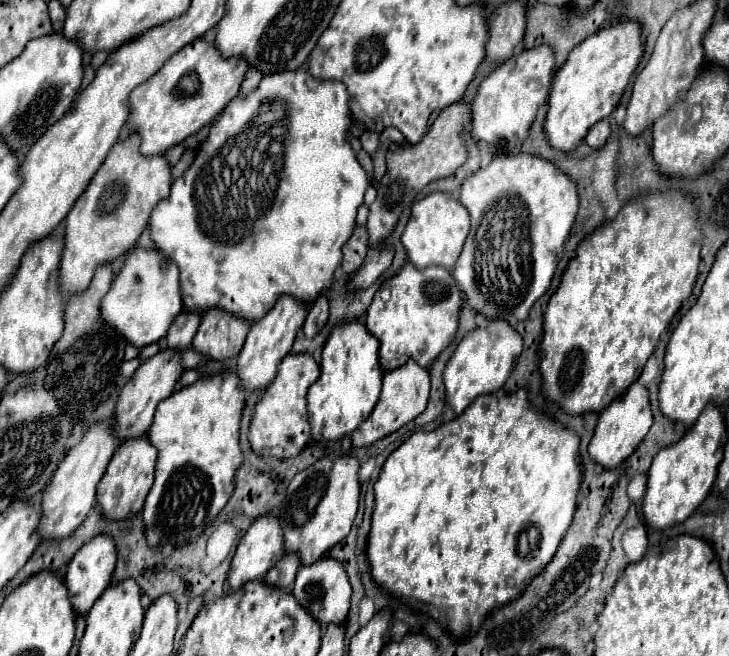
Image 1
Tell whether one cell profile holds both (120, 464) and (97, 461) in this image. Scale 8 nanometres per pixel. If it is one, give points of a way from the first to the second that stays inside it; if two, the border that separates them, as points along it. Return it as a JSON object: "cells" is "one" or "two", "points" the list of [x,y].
{"cells":"two","points":[[96,506],[96,488],[102,476],[106,473],[106,468],[114,452],[118,449],[119,443]]}

